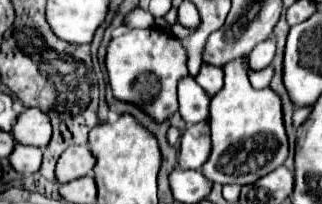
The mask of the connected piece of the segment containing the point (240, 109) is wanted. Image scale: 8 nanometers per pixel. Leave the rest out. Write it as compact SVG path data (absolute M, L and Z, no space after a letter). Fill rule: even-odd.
M248 58L224 66L224 88L212 98L212 154L204 164L204 176L216 184L254 184L258 178L282 166L288 158L288 136L282 116L282 100L272 88L256 90L246 76Z

